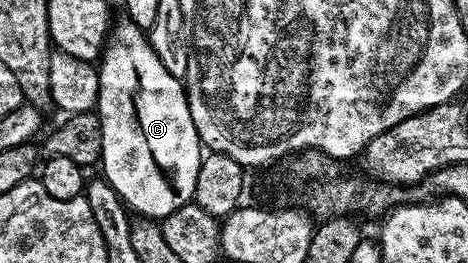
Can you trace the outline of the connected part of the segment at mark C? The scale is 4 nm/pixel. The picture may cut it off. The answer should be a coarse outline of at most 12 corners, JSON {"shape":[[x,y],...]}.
{"shape":[[113,20],[101,174],[135,216],[193,200],[204,148],[183,80]]}

